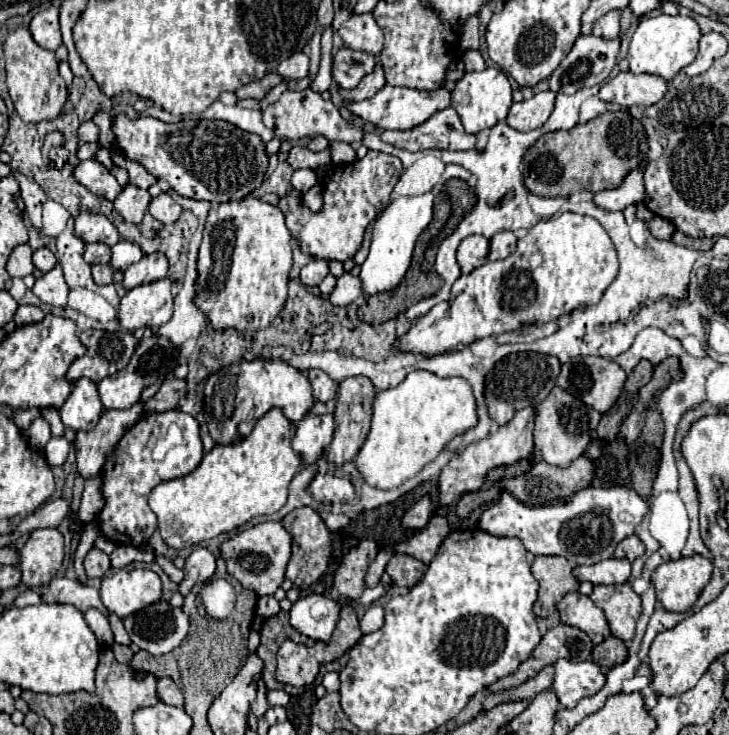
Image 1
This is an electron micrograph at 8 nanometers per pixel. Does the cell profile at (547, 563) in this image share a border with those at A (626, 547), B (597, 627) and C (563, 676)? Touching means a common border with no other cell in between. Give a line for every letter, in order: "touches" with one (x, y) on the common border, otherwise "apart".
A: apart
B: touches (563, 596)
C: apart

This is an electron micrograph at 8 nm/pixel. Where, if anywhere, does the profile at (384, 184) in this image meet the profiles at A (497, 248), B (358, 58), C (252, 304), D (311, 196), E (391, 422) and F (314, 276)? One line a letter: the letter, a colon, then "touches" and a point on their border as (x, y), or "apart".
A: apart
B: apart
C: touches (284, 220)
D: touches (309, 207)
E: apart
F: touches (320, 258)

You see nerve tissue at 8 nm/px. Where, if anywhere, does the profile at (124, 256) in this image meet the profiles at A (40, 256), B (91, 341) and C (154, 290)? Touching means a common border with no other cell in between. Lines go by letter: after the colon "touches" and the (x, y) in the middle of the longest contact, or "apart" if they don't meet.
A: apart
B: apart
C: apart

